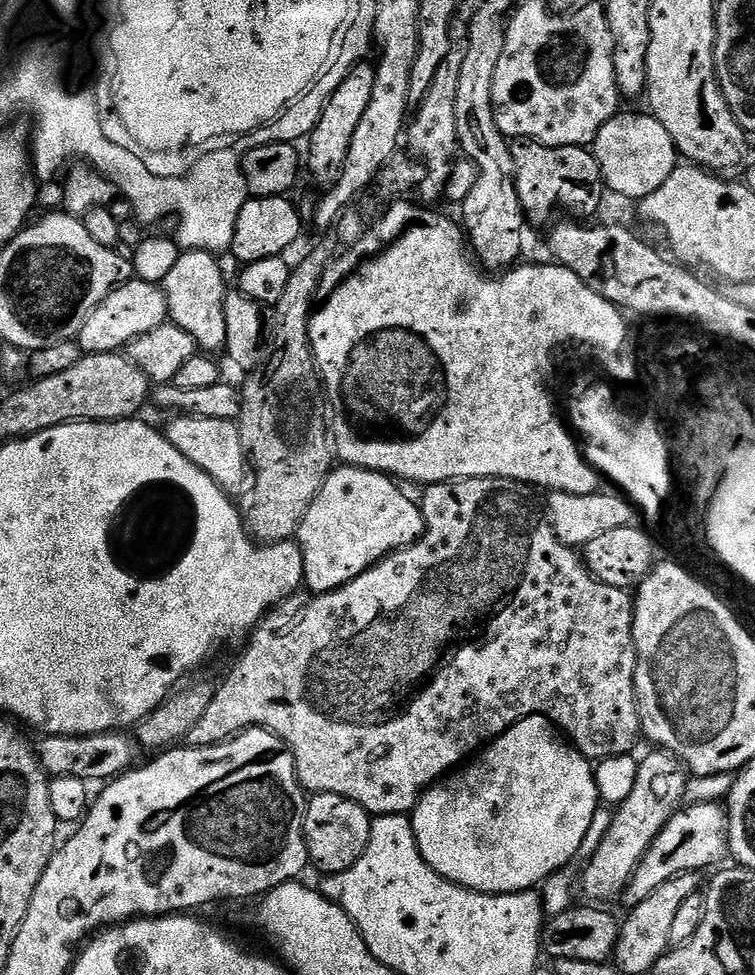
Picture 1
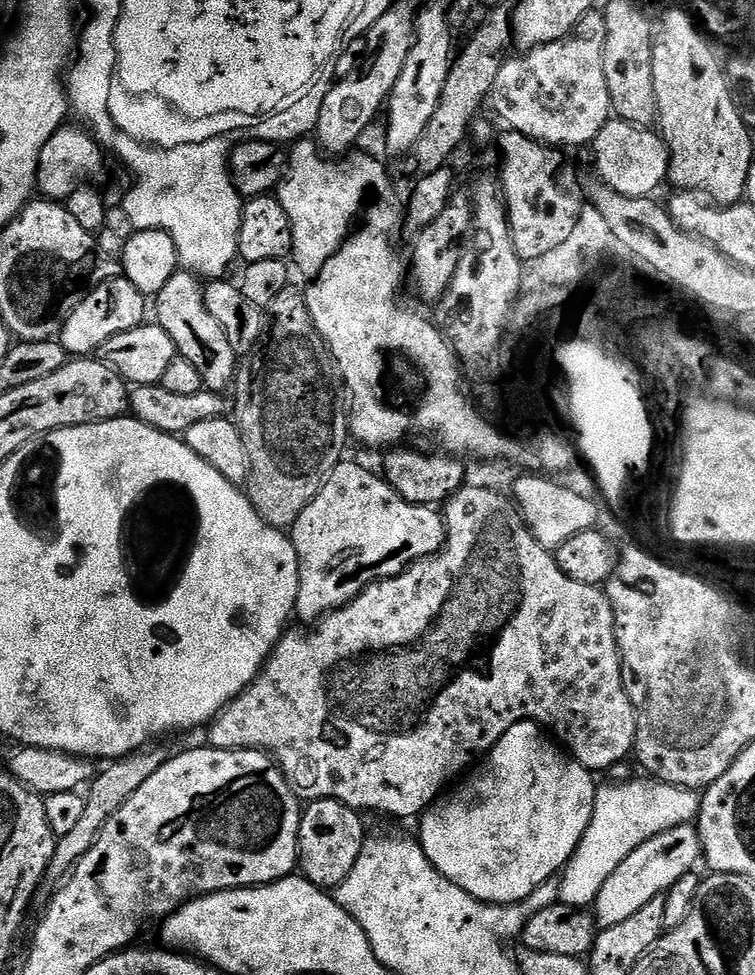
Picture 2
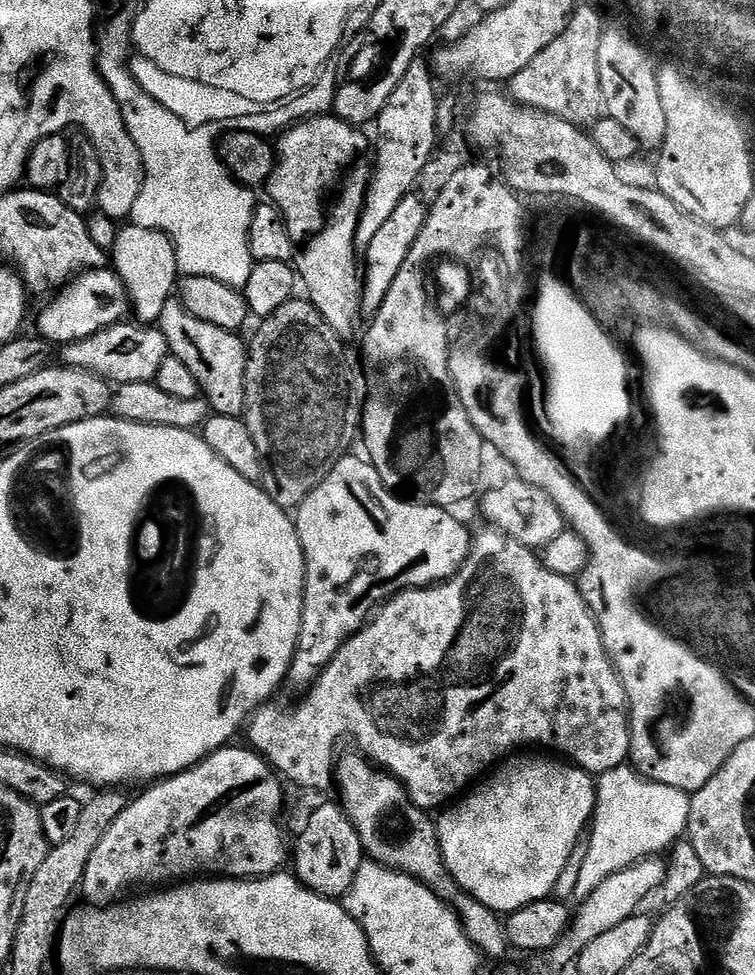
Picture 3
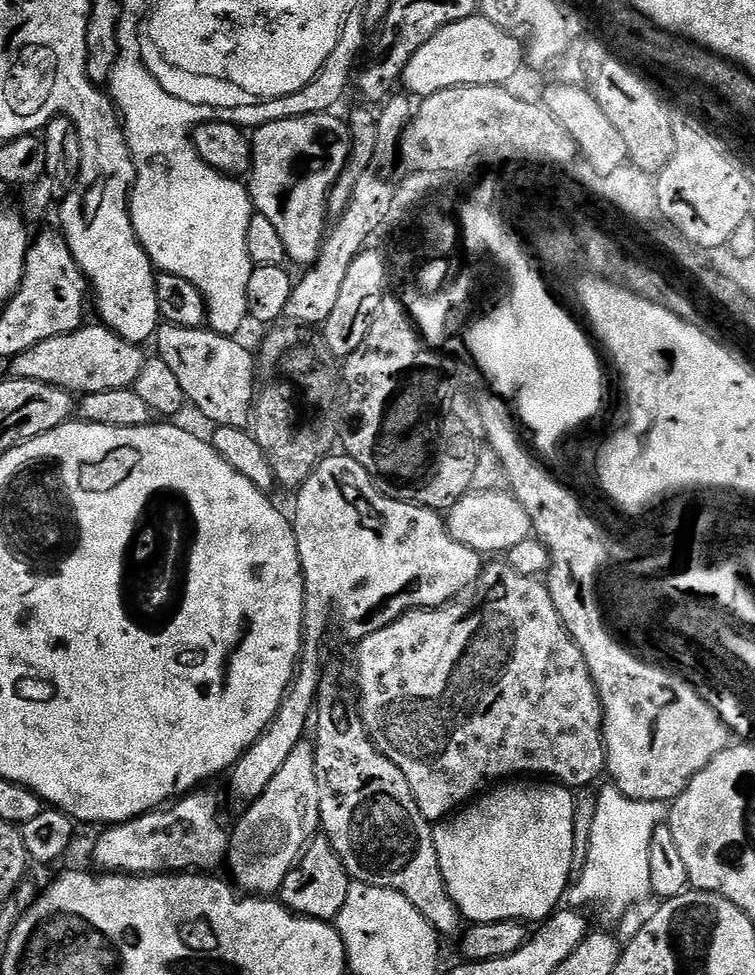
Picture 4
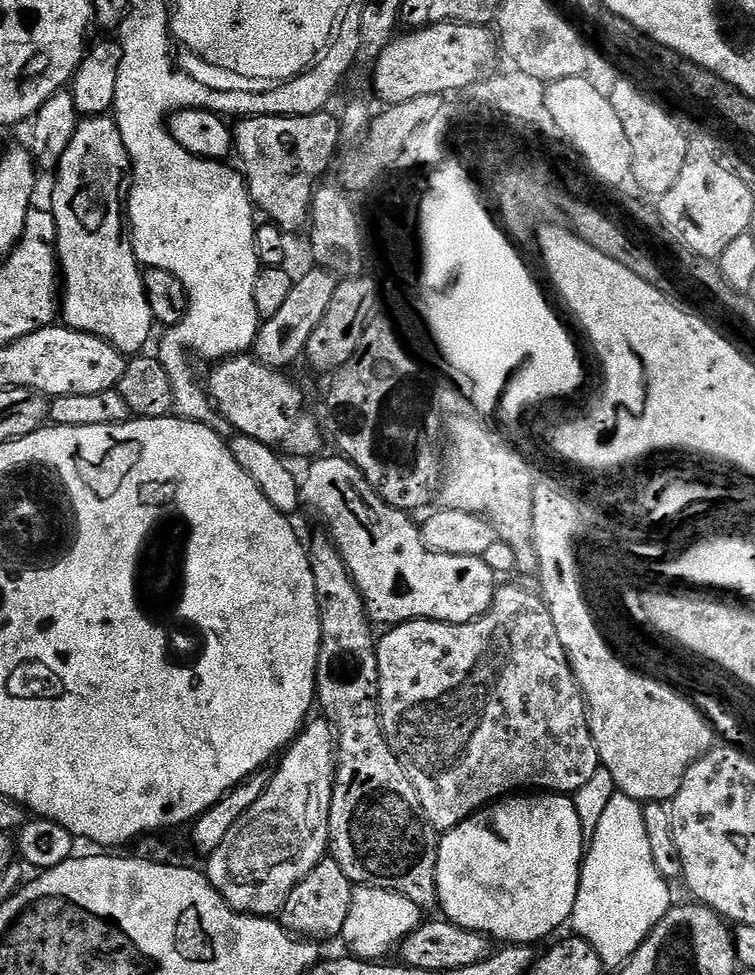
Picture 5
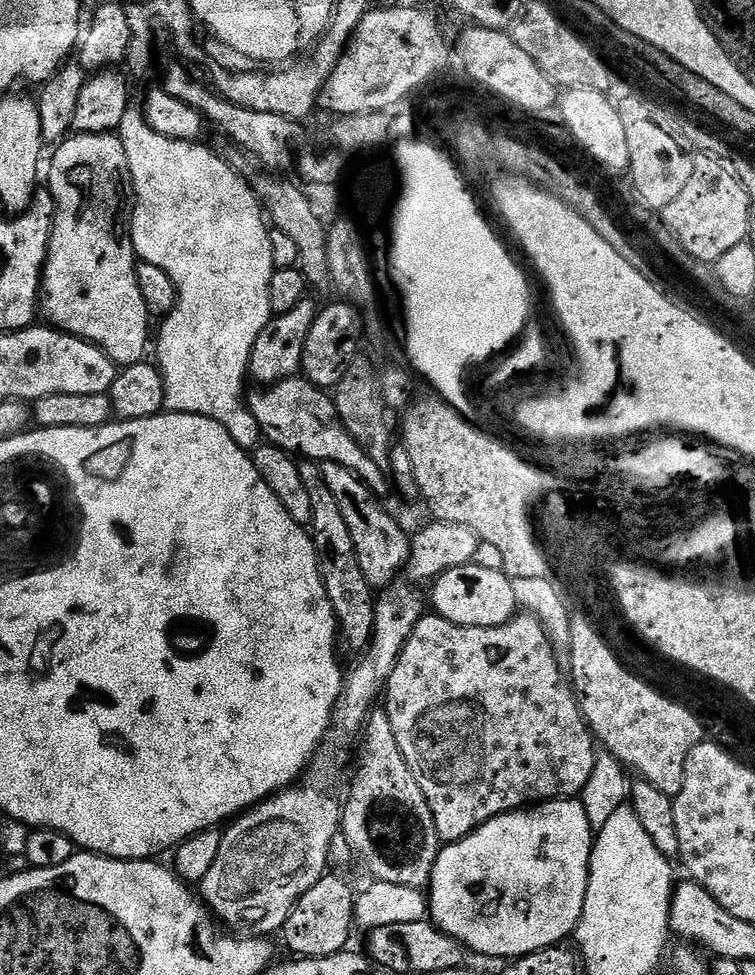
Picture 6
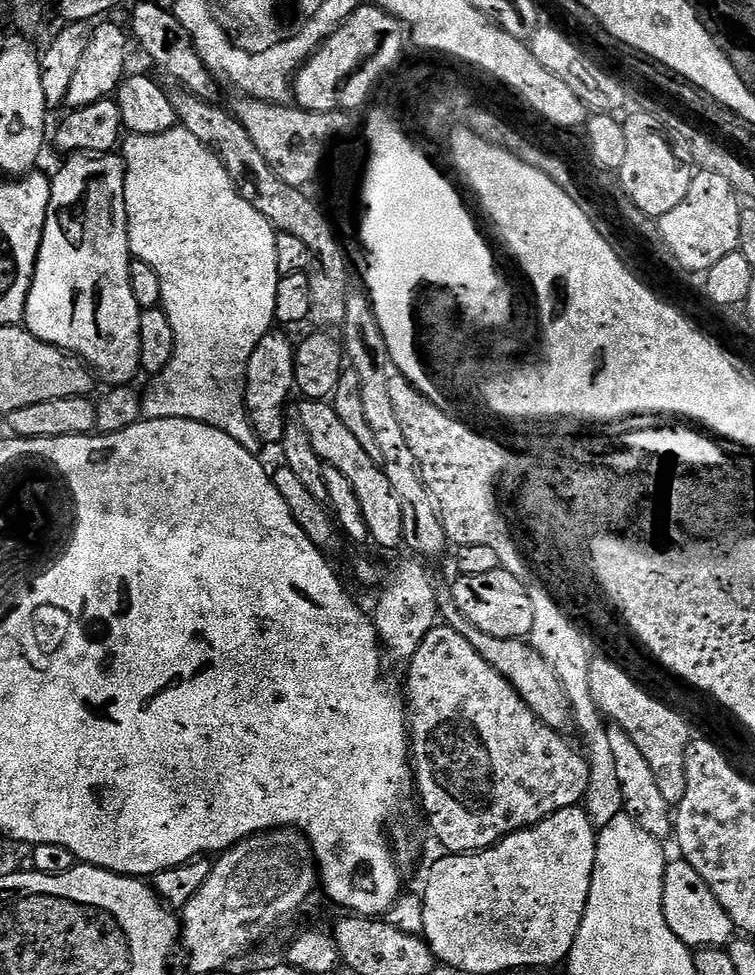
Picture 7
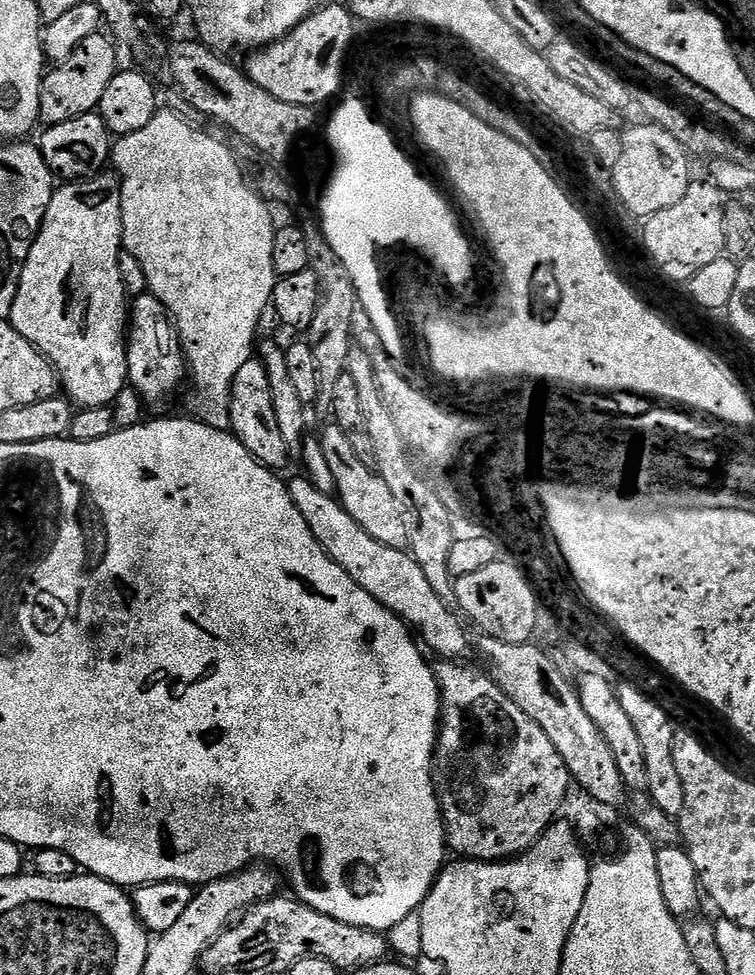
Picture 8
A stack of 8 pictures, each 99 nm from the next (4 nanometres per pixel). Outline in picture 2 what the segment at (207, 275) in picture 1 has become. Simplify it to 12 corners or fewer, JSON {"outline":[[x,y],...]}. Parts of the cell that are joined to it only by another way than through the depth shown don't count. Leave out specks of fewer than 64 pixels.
{"outline":[[177,270],[154,296],[159,326],[209,381],[232,352],[203,299],[201,277]]}

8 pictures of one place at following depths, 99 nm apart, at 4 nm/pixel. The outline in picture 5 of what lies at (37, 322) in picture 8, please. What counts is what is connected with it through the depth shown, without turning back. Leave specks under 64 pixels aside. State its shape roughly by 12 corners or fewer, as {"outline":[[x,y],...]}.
{"outline":[[89,116],[54,173],[62,320],[140,354],[154,327],[126,231],[132,174]]}

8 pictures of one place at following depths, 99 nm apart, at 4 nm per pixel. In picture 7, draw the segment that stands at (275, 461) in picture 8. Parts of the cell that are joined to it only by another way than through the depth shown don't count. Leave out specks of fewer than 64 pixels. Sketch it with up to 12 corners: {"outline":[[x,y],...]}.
{"outline":[[279,330],[254,346],[242,377],[258,438],[281,443],[295,351]]}

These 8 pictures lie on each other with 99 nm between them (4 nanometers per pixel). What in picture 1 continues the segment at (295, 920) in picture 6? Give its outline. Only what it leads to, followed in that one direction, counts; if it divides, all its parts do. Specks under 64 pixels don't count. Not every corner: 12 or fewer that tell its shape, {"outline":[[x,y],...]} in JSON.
{"outline":[[325,792],[304,809],[311,867],[345,872],[362,858],[373,817]]}

